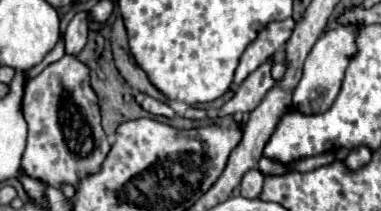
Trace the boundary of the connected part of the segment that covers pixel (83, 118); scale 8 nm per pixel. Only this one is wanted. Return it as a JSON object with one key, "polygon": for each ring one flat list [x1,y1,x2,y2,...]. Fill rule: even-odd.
{"polygon":[[64,56,62,60,50,64,34,80,26,84,22,112,28,122,28,142,22,154,22,168,28,176,44,184,50,184,54,188,62,188,64,184,76,186,84,176,96,174,100,170,100,164,104,162,104,156,108,156,112,146,100,126,98,98,90,88,88,68,82,62,78,62,74,56]]}

